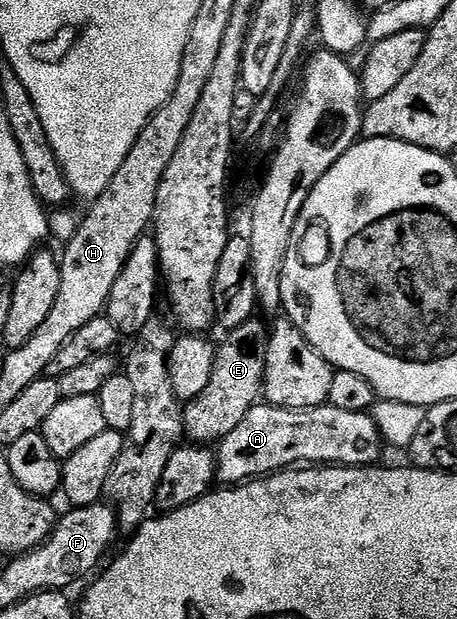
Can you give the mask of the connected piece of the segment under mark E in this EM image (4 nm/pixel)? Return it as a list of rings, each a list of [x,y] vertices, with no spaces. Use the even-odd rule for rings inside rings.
[[[253,317],[246,320],[242,325],[235,327],[233,331],[227,332],[224,340],[218,343],[216,347],[216,356],[214,357],[214,369],[210,373],[210,381],[198,397],[187,400],[183,404],[184,412],[184,435],[187,442],[192,445],[216,445],[220,440],[226,437],[226,433],[231,433],[235,426],[250,413],[252,407],[257,406],[258,400],[262,395],[264,385],[264,358],[268,348],[269,328],[264,327],[265,320],[260,317]]]

